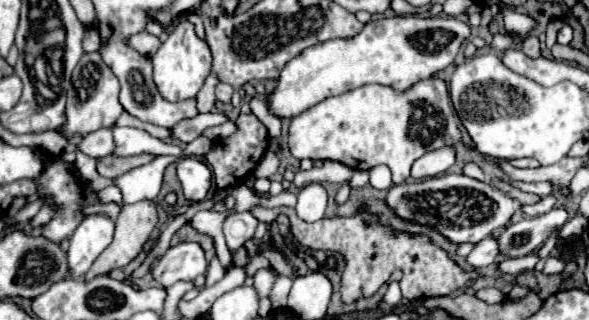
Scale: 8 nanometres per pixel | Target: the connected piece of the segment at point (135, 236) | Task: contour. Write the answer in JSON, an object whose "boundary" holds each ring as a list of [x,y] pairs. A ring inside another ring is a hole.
{"boundary":[[[141,200],[135,204],[125,204],[115,220],[113,242],[101,252],[93,262],[85,280],[101,274],[109,274],[113,268],[127,266],[143,248],[153,228],[157,226],[157,206],[153,200]]]}

